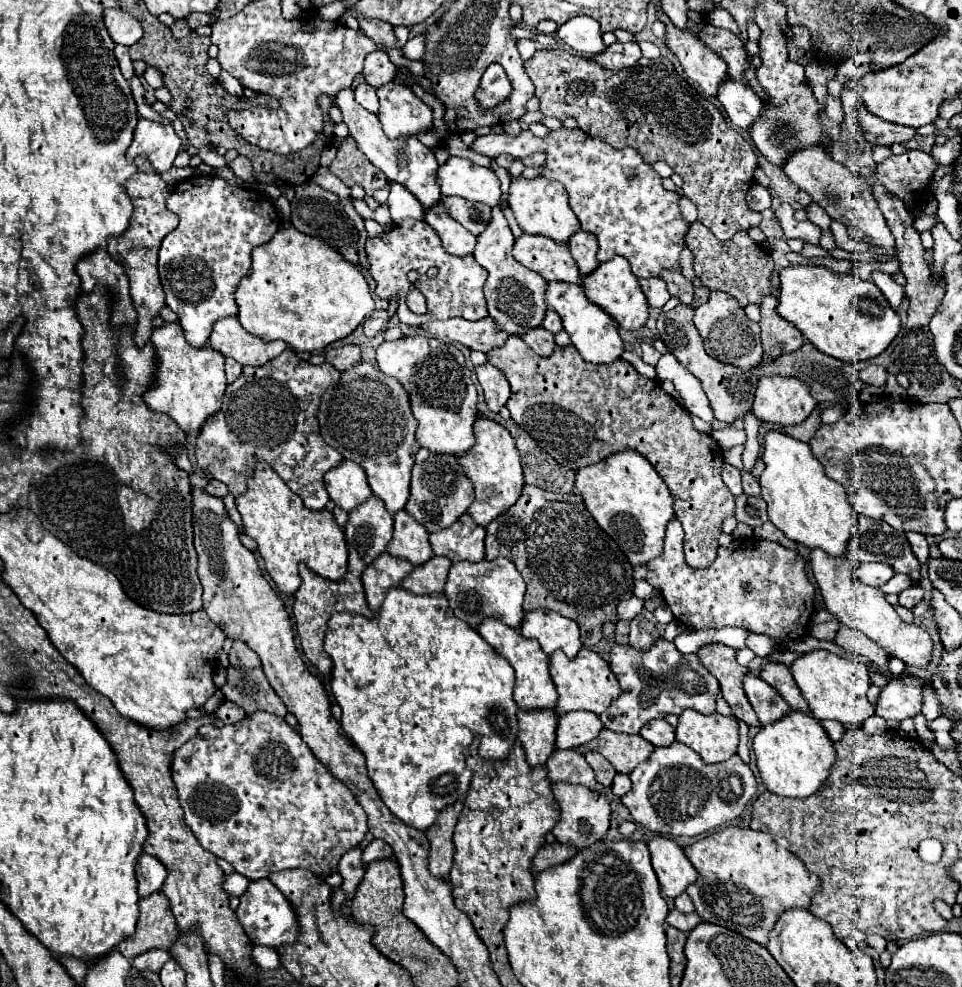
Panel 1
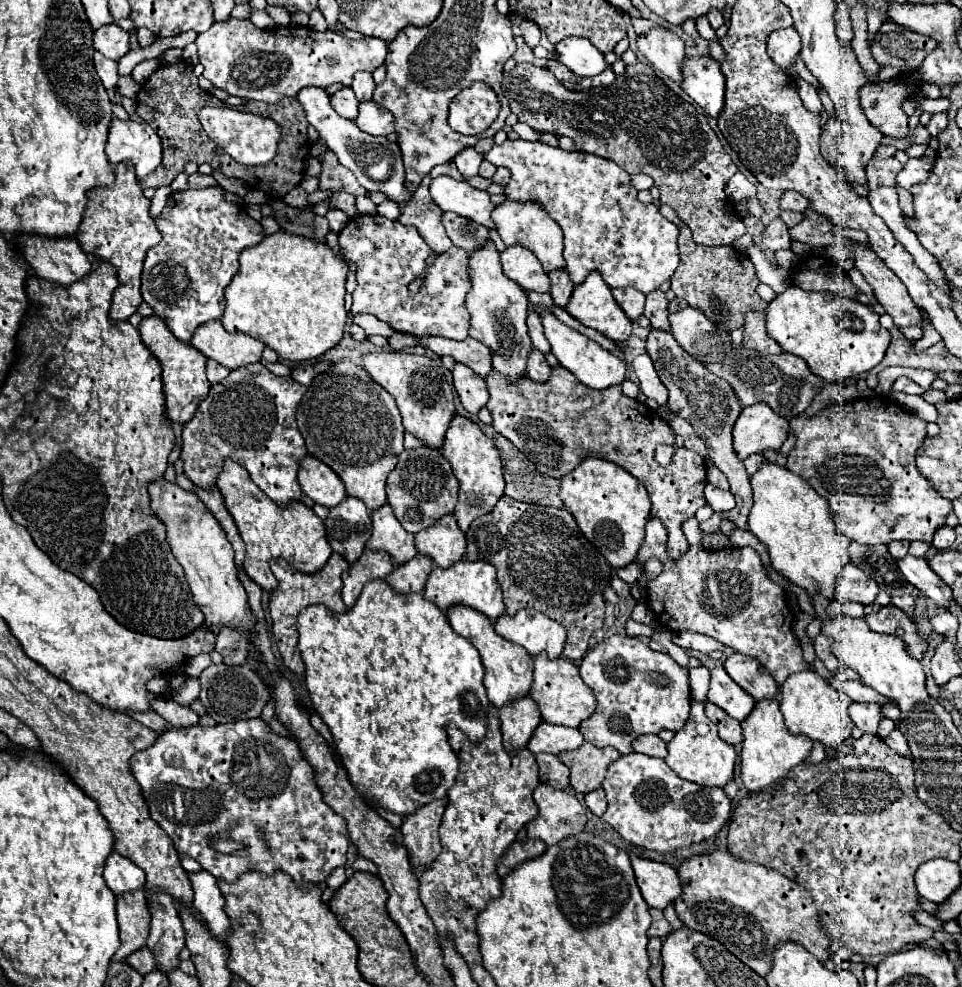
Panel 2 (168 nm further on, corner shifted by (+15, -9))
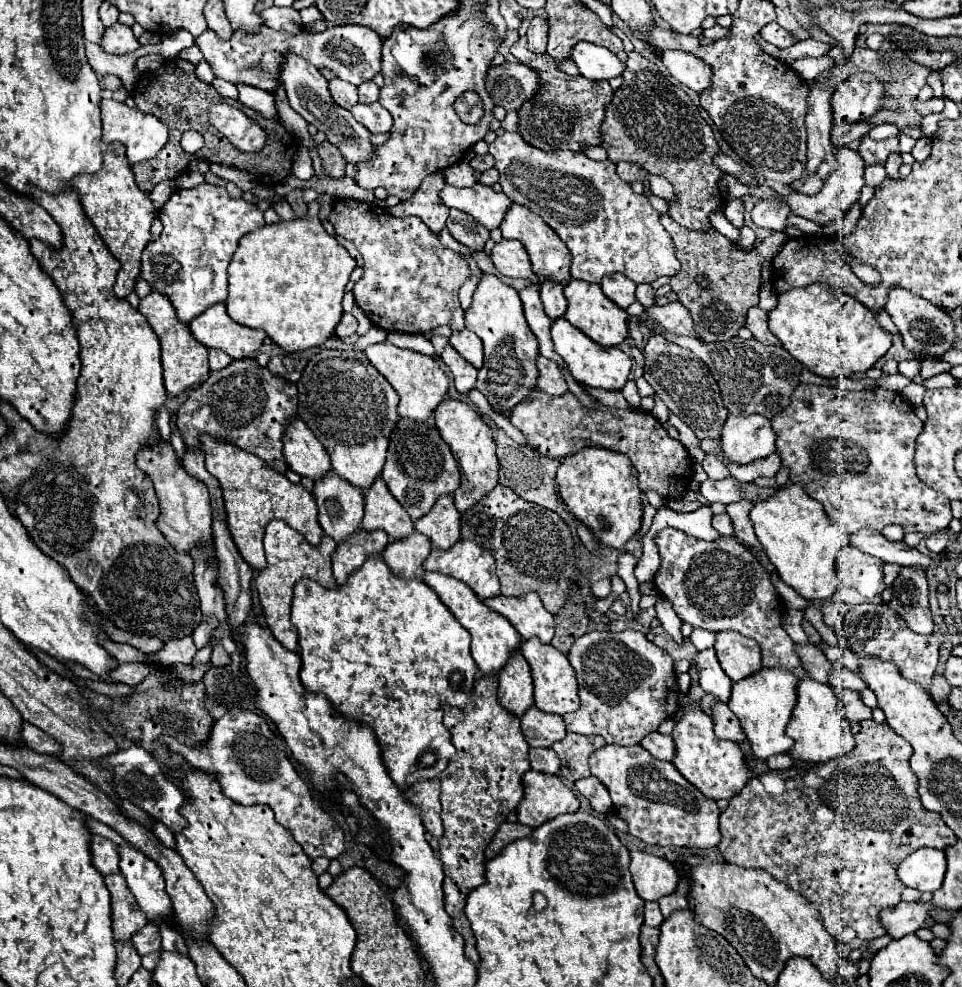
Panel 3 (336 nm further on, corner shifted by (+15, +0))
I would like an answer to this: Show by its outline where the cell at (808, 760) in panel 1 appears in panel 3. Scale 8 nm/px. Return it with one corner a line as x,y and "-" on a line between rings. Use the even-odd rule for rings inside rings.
767,667
761,673
743,679
741,683
733,683
729,709
739,717
747,741
751,743
751,751
755,759
767,761
771,755
785,753
795,745
795,741
785,733
785,727
791,719
791,709
795,707
795,699
797,699
795,687
797,687
797,675
781,669
769,671

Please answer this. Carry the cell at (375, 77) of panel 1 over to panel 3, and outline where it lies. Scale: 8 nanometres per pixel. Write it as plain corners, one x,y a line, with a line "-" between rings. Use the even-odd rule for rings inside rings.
373,81
359,85
359,103
373,103
379,99
379,87

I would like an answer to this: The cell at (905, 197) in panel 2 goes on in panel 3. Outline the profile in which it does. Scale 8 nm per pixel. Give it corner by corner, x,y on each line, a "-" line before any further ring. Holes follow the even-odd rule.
891,155
885,163
885,171
887,171
887,177
889,179
897,179
899,177
899,167
901,167
901,155

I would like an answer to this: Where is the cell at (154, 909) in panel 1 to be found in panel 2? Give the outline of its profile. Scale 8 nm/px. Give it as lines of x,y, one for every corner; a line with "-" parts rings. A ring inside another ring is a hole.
141,890
117,896
117,922
119,922
121,946
113,956
115,962
125,960
129,954
145,946
149,936
149,920
151,912
147,908
147,900

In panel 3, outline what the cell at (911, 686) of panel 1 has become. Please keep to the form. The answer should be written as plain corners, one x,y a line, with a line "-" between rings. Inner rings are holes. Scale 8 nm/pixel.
835,687
835,693
839,695
839,701
841,701
841,709
845,713
845,717
851,721
851,723
861,723
865,719
871,719
871,709
861,701
861,695
857,691
851,691
851,689
837,689

